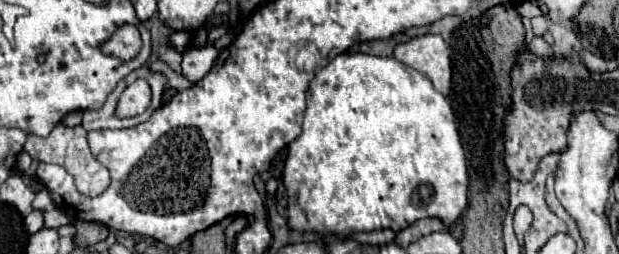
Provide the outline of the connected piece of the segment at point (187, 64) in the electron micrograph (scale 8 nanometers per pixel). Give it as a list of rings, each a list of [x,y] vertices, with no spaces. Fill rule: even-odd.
[[[203,47],[203,49],[189,49],[183,53],[183,61],[181,61],[181,69],[183,69],[183,77],[187,77],[189,81],[199,81],[203,79],[209,69],[213,67],[213,61],[217,59],[217,49],[215,47]]]

